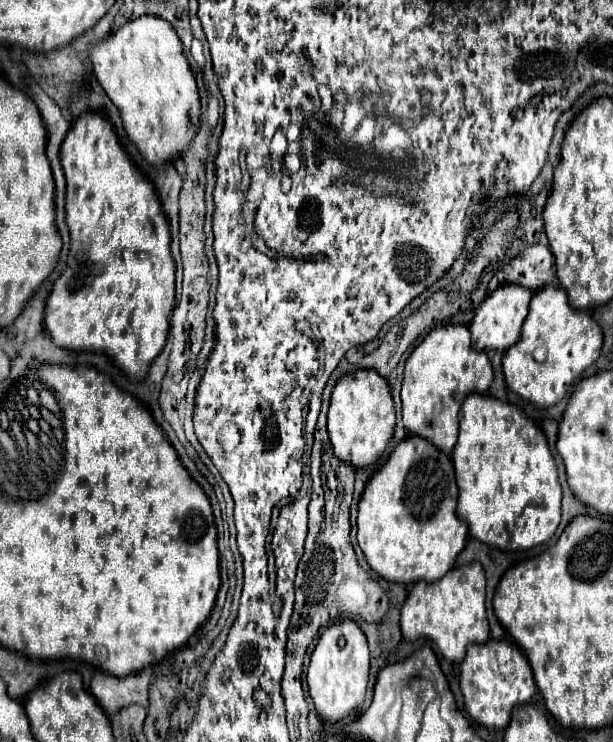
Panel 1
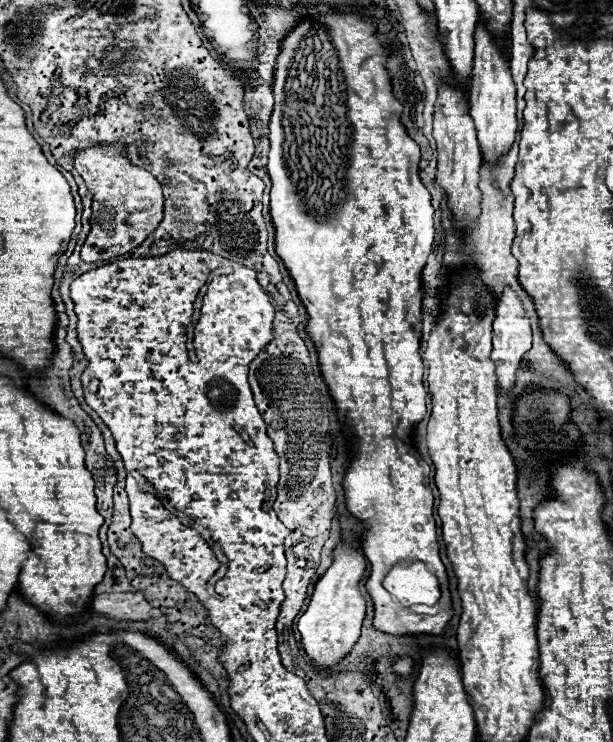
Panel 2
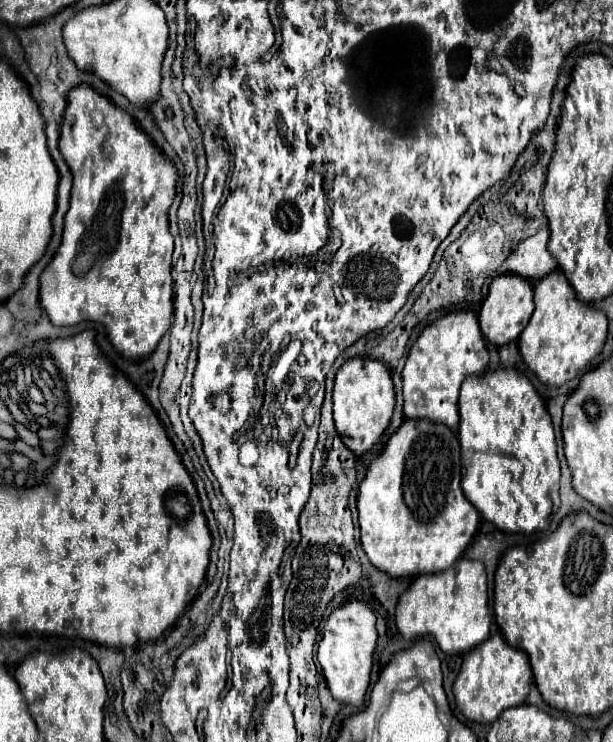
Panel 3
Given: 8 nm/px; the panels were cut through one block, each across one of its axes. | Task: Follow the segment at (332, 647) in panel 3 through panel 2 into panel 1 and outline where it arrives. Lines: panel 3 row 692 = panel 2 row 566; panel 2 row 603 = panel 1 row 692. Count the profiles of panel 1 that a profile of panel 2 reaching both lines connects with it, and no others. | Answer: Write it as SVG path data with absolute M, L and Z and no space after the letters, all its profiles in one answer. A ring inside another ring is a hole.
M348 618L326 628L326 632L322 634L322 638L318 640L312 652L310 668L306 676L310 696L322 720L338 722L364 702L364 694L368 686L368 668L370 668L368 640L362 628L354 620Z

